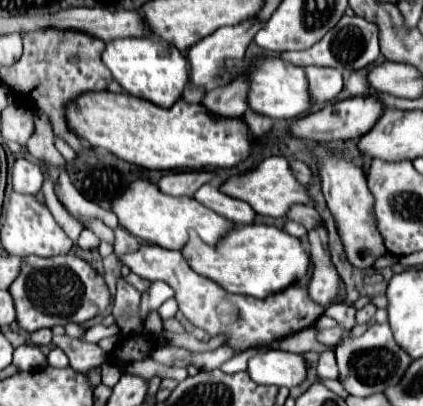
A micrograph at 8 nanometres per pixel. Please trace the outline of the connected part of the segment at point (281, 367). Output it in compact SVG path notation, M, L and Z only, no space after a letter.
M270 349L252 355L246 373L256 385L276 385L290 389L304 381L306 365L302 355Z

